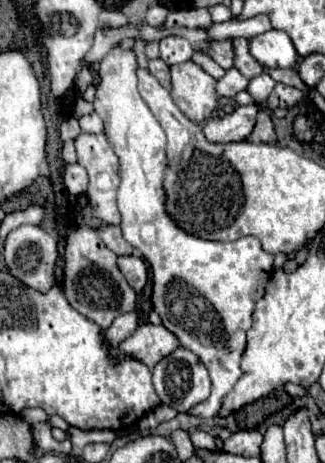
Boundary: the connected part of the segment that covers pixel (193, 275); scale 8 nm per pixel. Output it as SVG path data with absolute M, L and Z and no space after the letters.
M113 47L107 57L101 61L99 69L99 85L95 95L95 113L105 121L105 133L109 141L113 143L119 163L121 163L121 185L117 191L117 205L121 213L121 231L125 241L129 241L133 247L137 247L143 253L143 259L147 259L151 273L153 273L153 295L151 303L155 313L161 317L161 325L169 329L181 347L195 353L201 363L209 369L211 377L211 397L203 403L199 403L195 409L191 409L191 415L197 417L213 417L217 415L223 397L233 389L233 385L241 379L241 355L245 351L245 333L251 327L253 309L257 299L261 297L261 291L265 289L271 271L273 271L273 255L265 253L261 249L261 241L257 237L241 237L233 243L223 241L205 241L201 237L193 237L179 229L169 217L165 209L165 189L163 189L163 177L167 169L167 157L165 157L165 133L159 125L159 121L153 117L145 101L141 99L137 91L137 57L131 49L119 49Z

